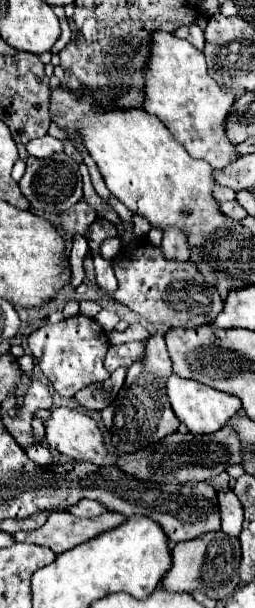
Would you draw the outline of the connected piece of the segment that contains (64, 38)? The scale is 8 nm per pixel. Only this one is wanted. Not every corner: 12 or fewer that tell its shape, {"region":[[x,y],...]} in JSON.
{"region":[[67,18],[59,19],[61,35],[51,52],[59,52],[70,42],[71,30]]}

